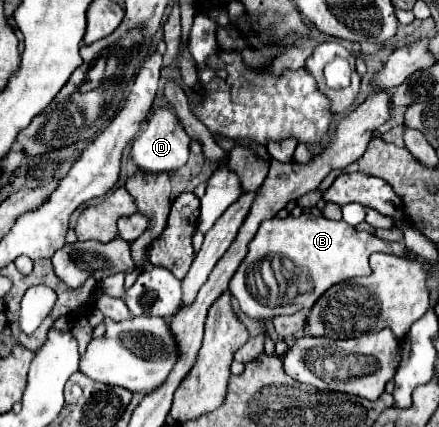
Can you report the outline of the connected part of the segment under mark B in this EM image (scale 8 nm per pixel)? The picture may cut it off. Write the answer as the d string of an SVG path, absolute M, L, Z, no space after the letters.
M305 213L301 217L273 217L261 223L249 243L249 253L235 271L229 291L239 301L241 311L251 319L261 321L291 315L299 309L311 309L315 299L331 285L369 275L369 255L375 251L393 253L397 257L417 257L403 243L383 241L369 231L355 231L345 221L329 221Z

